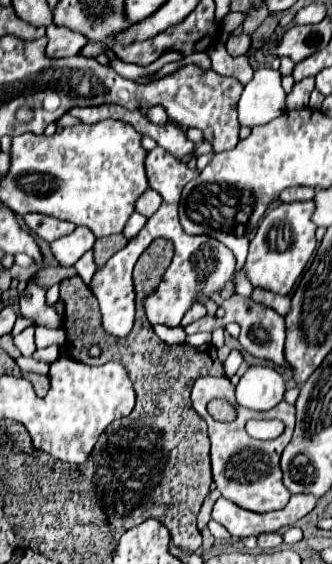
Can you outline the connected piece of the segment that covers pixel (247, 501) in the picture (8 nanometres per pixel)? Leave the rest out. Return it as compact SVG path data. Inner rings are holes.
M218 377L218 379L196 379L194 381L194 387L192 387L192 407L208 423L208 433L212 437L212 451L210 451L212 475L214 475L214 483L216 483L220 495L230 499L238 507L244 507L244 509L256 511L256 513L282 509L288 503L288 499L290 499L290 493L282 485L282 471L280 471L278 463L280 463L280 455L282 455L284 447L288 445L288 441L292 437L292 431L294 431L294 423L296 423L296 409L294 409L294 405L290 405L286 401L280 401L270 411L248 411L248 409L242 409L238 405L238 407L234 407L236 413L238 413L236 421L220 423L206 409L206 405L210 403L208 399L210 399L212 391L218 393L218 397L228 393L226 401L232 407L236 405L236 399L234 399L234 385L230 383L230 379ZM248 419L280 419L284 423L284 433L280 435L280 443L276 443L276 439L260 441L260 439L250 437L246 433L246 429L244 429ZM244 449L252 449L252 453L244 453ZM270 451L272 451L272 457L268 457Z

